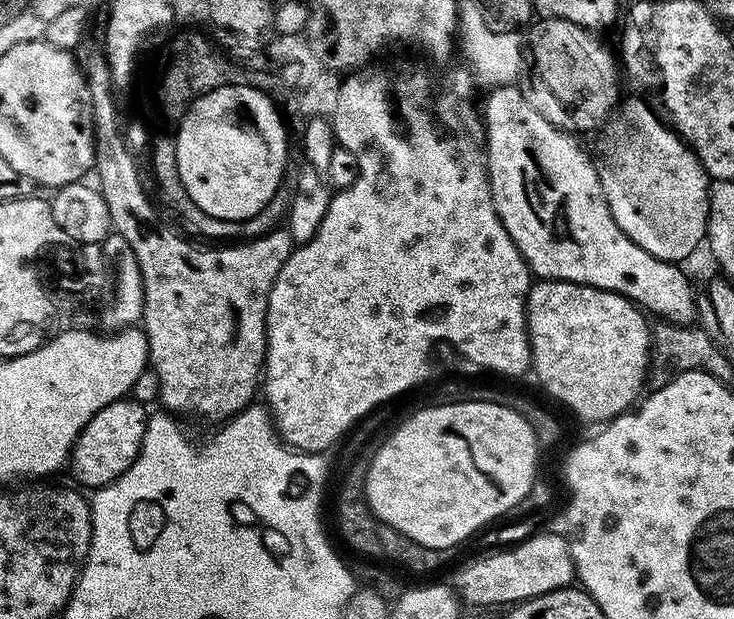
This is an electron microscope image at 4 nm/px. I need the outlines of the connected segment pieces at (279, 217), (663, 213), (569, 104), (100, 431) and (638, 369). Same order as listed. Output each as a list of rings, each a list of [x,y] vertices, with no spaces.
[[[160,156],[160,160],[150,160],[150,168],[161,202],[180,218],[181,226],[179,225],[179,227],[190,238],[196,238],[192,236],[218,238],[220,240],[217,241],[220,242],[225,241],[222,240],[224,238],[234,238],[233,240],[256,239],[258,236],[263,236],[277,229],[287,219],[290,206],[293,205],[294,194],[296,193],[295,187],[287,187],[285,183],[280,184],[278,190],[274,192],[273,198],[257,215],[252,215],[250,219],[242,221],[220,220],[206,214],[186,193],[186,188],[182,186],[182,180],[178,177],[178,168],[172,168],[172,156]]]
[[[626,100],[611,117],[598,155],[610,214],[646,254],[684,262],[699,244],[701,247],[705,243],[708,234],[710,177],[691,147],[663,119],[660,121],[642,101]]]
[[[552,18],[549,21],[541,30],[536,45],[530,48],[532,77],[526,87],[527,98],[534,110],[538,110],[538,114],[556,128],[573,134],[588,132],[600,123],[603,125],[613,115],[621,99],[616,60],[596,37],[599,35],[589,29],[569,20]]]
[[[132,398],[115,400],[110,406],[98,410],[98,414],[90,418],[90,422],[82,429],[80,437],[72,446],[70,468],[72,464],[72,476],[77,480],[75,483],[84,490],[105,488],[114,483],[136,460],[148,418],[145,405]]]
[[[565,280],[533,283],[526,297],[528,347],[532,350],[531,371],[536,371],[541,386],[558,403],[565,404],[578,419],[610,421],[637,403],[641,395],[640,387],[648,376],[648,368],[650,372],[650,324],[648,328],[644,319],[645,313],[631,300],[601,288]]]

